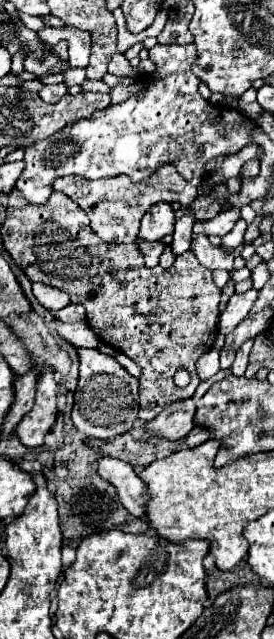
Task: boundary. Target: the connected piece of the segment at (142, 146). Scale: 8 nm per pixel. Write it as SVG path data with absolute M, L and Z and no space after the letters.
M156 44L154 48L150 48L150 60L156 64L156 72L152 72L150 78L146 80L146 88L142 88L138 96L132 96L122 104L112 104L106 110L98 110L90 118L64 126L62 130L58 130L58 134L52 134L50 138L34 142L30 148L26 148L26 156L24 156L26 168L16 182L16 190L20 190L30 204L44 204L54 192L52 182L60 176L78 174L88 180L96 180L96 178L126 174L132 178L132 182L142 182L150 178L164 164L176 164L178 174L198 188L206 174L206 162L218 156L236 154L244 146L252 144L254 142L252 132L258 128L258 124L234 108L228 108L228 106L218 108L200 96L198 92L200 82L192 74L192 64L196 56L198 52L194 50L194 44L186 44L186 46Z

